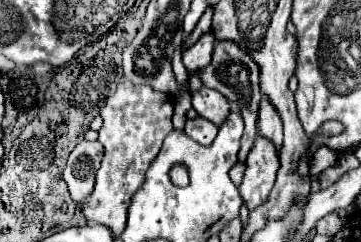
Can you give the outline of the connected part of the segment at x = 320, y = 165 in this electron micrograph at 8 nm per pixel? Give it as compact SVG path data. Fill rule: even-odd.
M322 146L320 150L316 150L316 154L314 154L314 158L312 158L310 174L314 174L314 178L316 178L322 170L334 166L334 162L338 162L338 154L334 154L332 150L328 150L328 148Z

